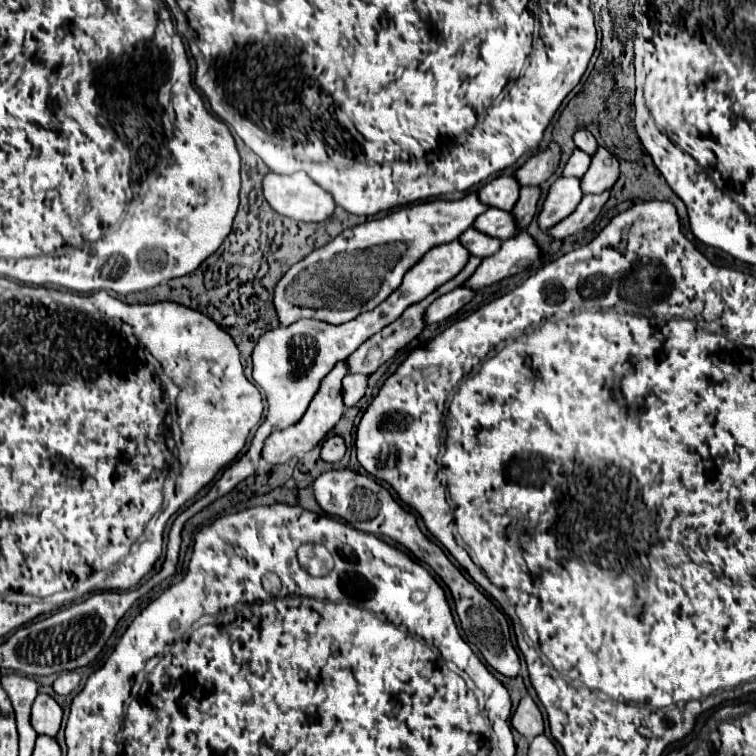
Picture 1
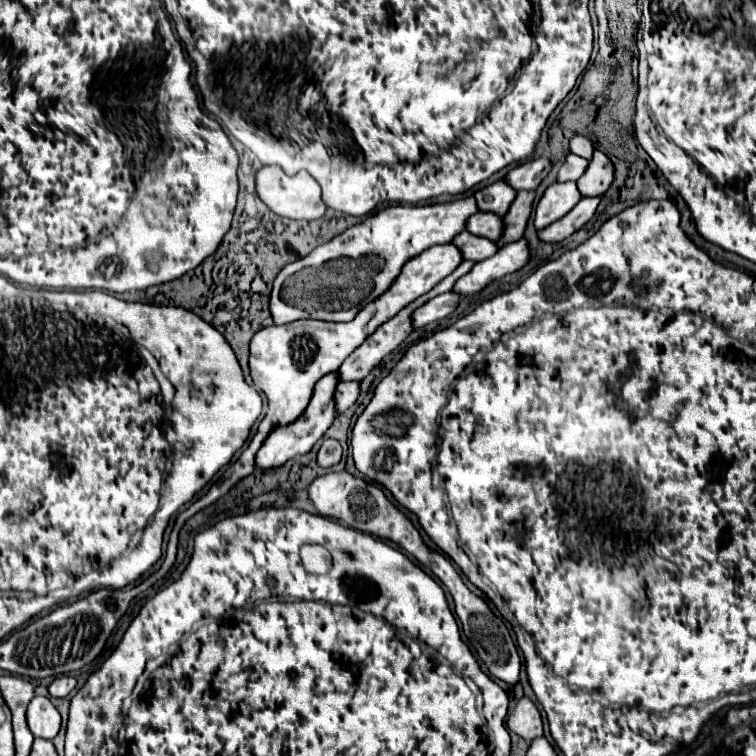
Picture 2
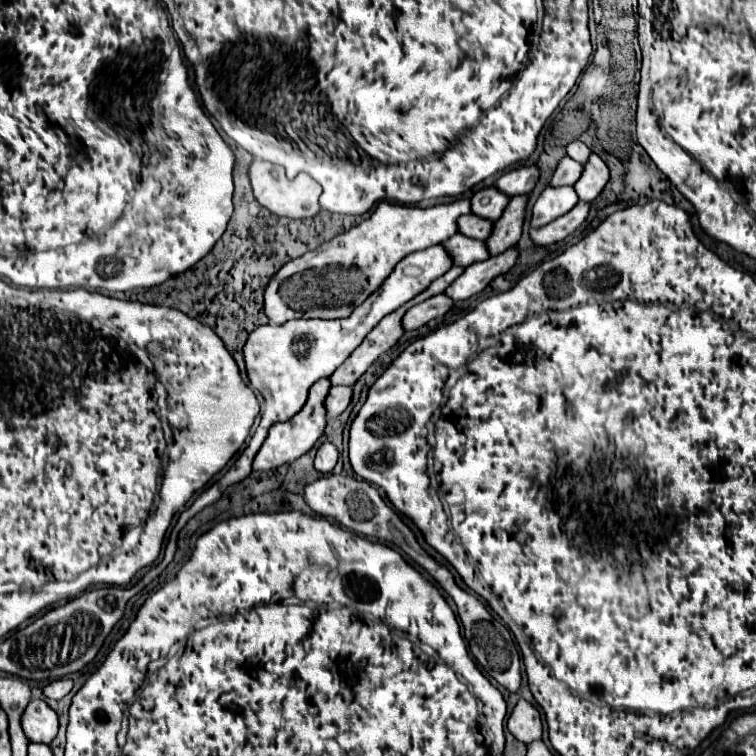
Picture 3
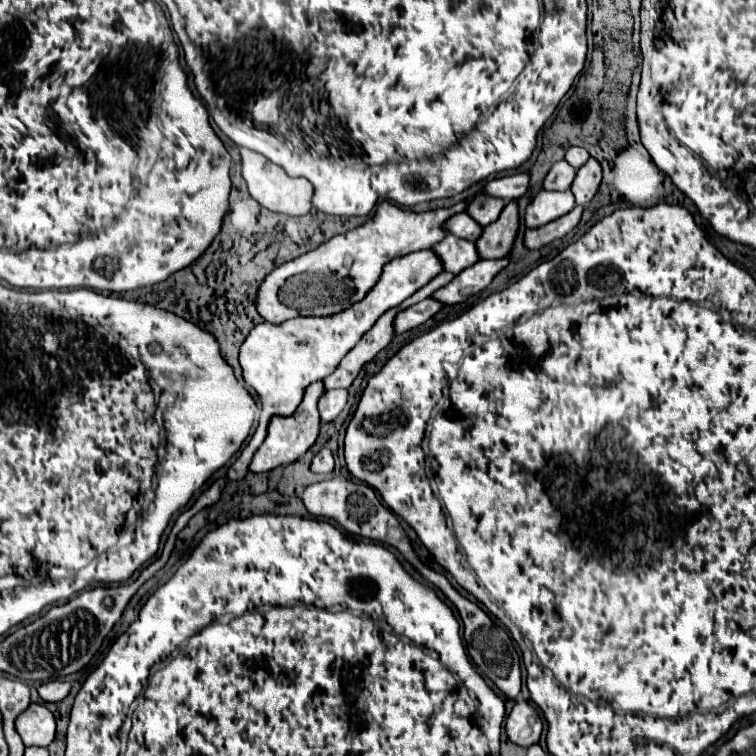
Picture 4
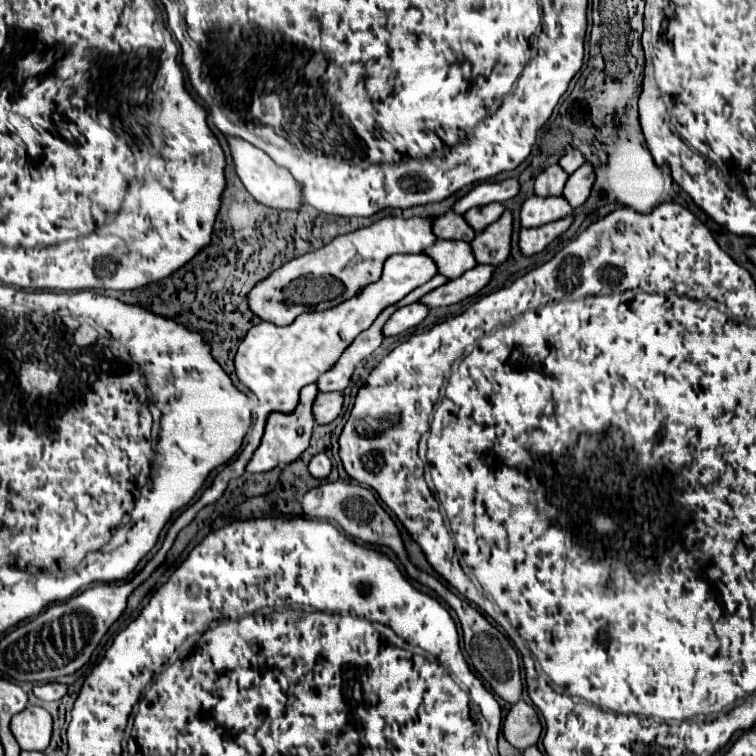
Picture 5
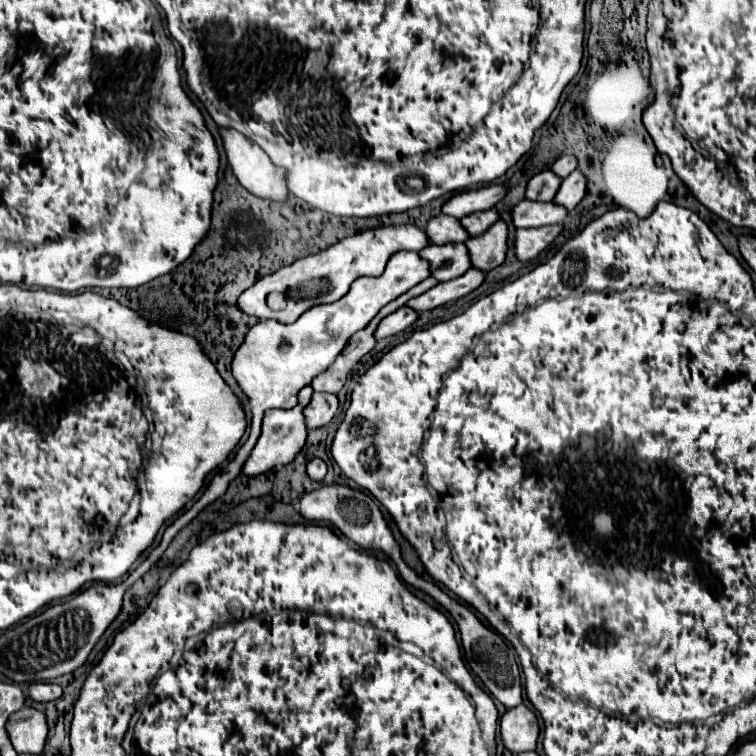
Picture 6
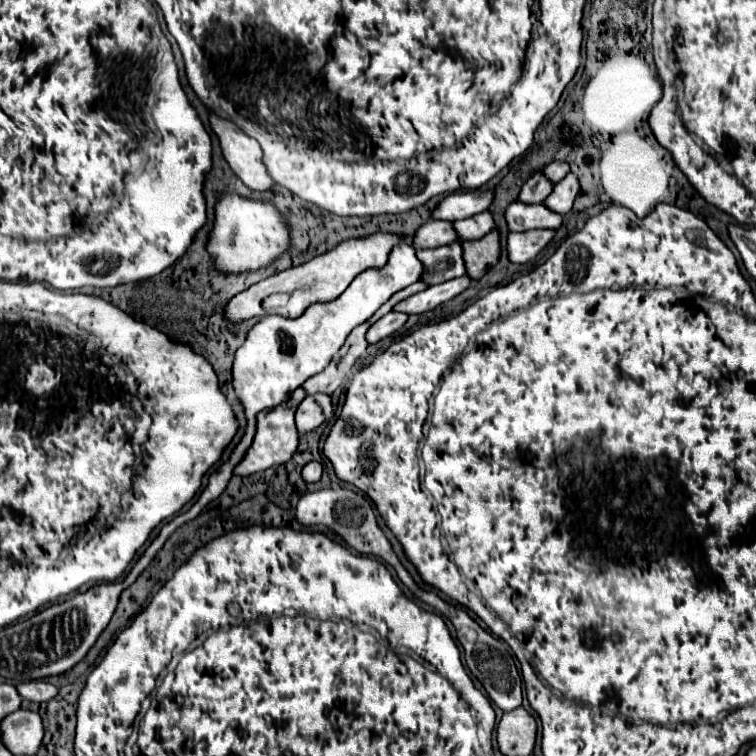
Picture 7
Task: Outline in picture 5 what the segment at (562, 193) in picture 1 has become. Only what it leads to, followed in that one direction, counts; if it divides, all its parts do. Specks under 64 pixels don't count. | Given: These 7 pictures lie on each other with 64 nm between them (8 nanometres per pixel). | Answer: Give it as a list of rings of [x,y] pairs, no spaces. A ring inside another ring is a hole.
[[[530,196],[520,208],[520,224],[524,228],[536,228],[564,216],[570,216],[572,208],[562,196]]]

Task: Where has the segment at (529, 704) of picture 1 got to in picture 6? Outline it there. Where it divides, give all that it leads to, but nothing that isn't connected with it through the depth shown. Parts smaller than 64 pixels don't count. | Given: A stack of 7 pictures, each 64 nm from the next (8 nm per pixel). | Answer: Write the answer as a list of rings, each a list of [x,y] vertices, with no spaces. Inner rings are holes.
[[[524,704],[506,710],[506,714],[500,718],[500,738],[504,748],[512,754],[534,750],[538,732],[540,726],[536,714]]]

